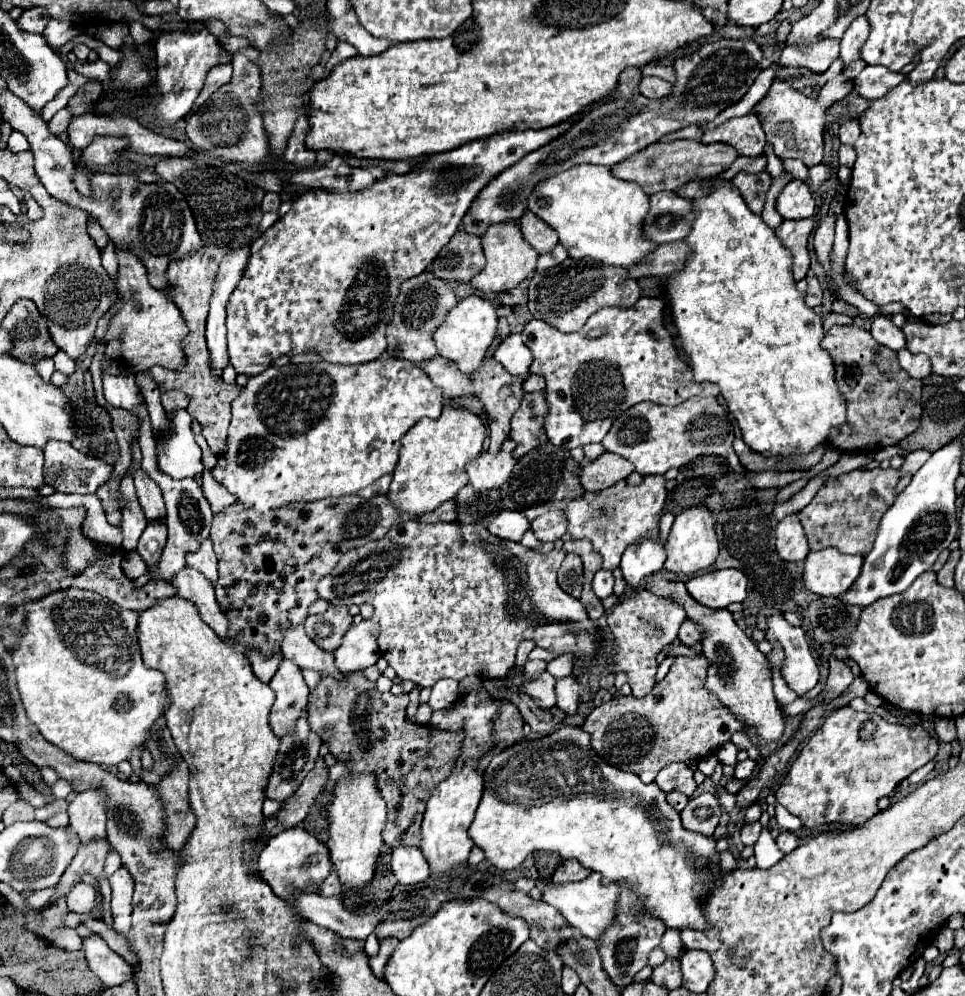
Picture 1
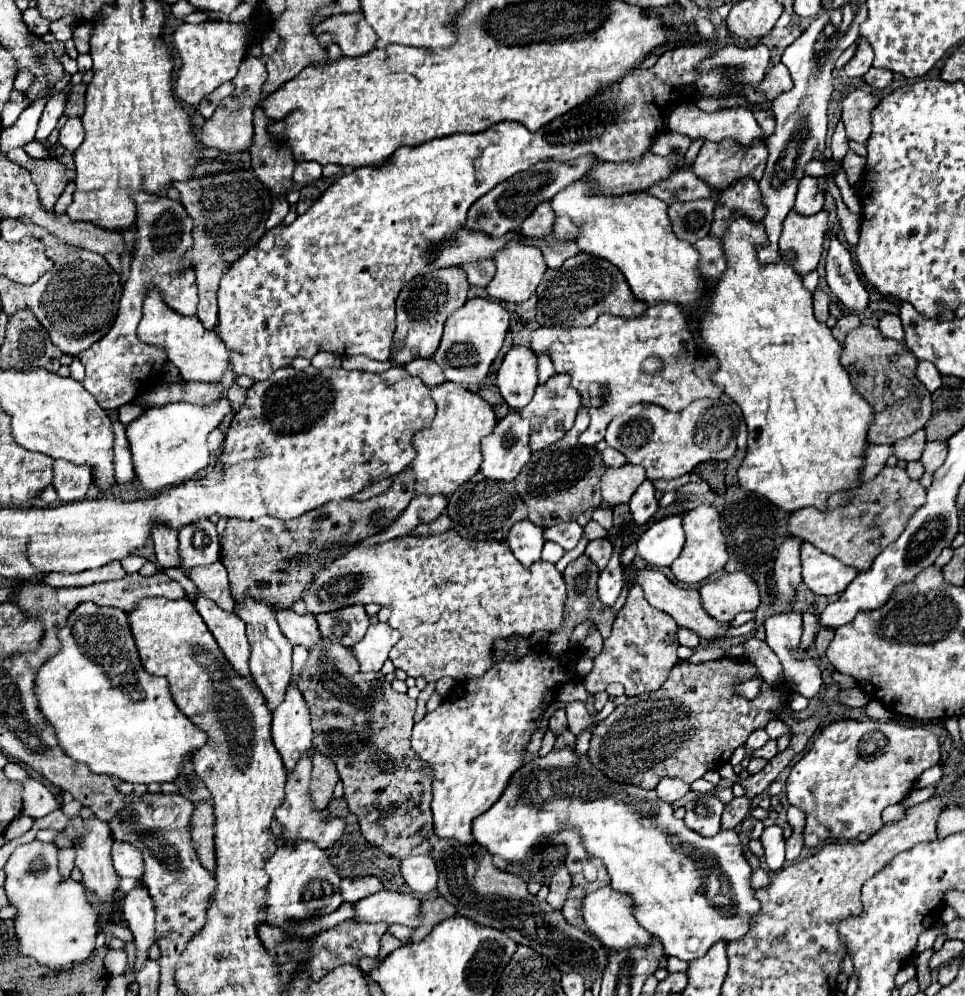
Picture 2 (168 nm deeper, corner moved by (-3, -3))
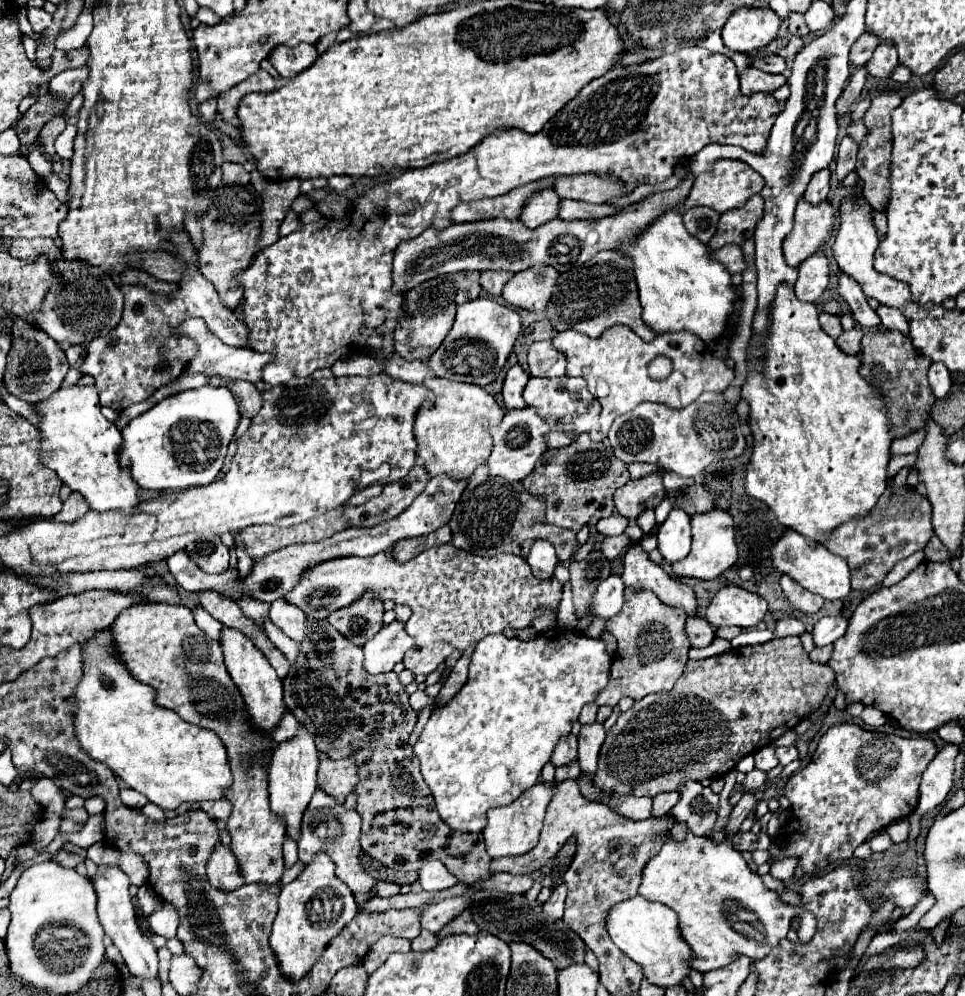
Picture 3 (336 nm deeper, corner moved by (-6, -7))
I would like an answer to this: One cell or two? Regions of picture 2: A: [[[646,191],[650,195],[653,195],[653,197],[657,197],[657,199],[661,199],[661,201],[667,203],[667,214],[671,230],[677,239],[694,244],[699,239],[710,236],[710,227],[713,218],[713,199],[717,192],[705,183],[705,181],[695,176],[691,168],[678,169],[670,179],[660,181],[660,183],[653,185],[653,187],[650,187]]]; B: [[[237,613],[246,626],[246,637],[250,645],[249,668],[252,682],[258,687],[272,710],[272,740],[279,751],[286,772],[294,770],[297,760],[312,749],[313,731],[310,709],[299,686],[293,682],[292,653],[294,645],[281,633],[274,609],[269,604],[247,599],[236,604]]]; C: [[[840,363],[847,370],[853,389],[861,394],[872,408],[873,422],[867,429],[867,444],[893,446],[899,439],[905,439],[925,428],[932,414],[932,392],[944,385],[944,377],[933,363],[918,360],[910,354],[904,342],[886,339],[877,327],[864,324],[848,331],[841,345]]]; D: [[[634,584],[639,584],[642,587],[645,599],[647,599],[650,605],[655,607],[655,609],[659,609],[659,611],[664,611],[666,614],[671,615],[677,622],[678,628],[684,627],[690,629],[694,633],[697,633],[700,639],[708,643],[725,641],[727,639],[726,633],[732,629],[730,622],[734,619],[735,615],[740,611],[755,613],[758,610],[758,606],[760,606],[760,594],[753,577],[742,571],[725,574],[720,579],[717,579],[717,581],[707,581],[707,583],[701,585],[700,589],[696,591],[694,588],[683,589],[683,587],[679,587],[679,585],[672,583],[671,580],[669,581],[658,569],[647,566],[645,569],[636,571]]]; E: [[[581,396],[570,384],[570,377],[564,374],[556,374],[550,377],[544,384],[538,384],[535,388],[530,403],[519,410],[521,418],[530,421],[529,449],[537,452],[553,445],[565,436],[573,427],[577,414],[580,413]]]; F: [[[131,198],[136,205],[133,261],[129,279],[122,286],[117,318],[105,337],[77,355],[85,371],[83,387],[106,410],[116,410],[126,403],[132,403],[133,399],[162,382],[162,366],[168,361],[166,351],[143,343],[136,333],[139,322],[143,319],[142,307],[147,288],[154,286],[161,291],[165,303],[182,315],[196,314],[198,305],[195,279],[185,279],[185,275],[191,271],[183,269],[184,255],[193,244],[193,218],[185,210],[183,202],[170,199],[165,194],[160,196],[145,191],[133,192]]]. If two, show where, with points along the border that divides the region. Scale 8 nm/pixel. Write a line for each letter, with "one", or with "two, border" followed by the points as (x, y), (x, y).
A: two, border (712, 199), (708, 197), (688, 201), (675, 201), (668, 206)
B: two, border (292, 682), (285, 688), (282, 701), (272, 710)
C: two, border (918, 360), (914, 375), (931, 392)
D: two, border (699, 590), (700, 604), (716, 620), (729, 622)
E: one
F: one

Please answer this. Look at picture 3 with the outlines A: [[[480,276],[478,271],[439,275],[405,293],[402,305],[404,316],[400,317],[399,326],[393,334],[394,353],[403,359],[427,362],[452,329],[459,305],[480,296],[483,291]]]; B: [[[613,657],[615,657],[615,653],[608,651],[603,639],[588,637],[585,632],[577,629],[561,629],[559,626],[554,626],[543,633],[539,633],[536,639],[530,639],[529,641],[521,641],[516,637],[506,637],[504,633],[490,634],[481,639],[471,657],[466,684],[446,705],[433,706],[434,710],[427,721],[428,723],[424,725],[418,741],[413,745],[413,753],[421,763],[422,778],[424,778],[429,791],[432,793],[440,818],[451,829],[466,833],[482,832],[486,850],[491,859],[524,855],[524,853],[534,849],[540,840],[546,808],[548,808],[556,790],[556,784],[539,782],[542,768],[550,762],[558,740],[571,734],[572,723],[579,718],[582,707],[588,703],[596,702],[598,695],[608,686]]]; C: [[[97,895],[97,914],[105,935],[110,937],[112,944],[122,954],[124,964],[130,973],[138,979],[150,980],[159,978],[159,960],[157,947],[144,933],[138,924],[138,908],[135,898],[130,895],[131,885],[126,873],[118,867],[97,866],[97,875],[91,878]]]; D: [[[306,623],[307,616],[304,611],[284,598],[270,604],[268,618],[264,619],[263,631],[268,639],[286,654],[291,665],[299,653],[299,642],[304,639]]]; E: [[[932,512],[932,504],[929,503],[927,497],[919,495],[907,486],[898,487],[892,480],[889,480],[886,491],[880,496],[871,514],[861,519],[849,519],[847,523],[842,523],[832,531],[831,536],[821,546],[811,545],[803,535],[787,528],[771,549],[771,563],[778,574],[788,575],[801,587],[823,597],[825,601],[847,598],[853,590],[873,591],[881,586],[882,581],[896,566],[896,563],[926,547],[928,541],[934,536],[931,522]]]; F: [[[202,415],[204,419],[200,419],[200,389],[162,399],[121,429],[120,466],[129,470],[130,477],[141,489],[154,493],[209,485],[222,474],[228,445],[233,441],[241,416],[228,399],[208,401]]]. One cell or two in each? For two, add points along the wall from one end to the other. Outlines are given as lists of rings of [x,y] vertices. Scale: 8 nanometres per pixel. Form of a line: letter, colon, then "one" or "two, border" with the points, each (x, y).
A: one
B: two, border (538, 782), (529, 786), (508, 804), (490, 808), (486, 812), (486, 824), (481, 831)
C: one
D: two, border (268, 618), (290, 639), (298, 642)
E: two, border (822, 544), (832, 553), (840, 556), (847, 564), (850, 573), (850, 588), (852, 590)
F: one

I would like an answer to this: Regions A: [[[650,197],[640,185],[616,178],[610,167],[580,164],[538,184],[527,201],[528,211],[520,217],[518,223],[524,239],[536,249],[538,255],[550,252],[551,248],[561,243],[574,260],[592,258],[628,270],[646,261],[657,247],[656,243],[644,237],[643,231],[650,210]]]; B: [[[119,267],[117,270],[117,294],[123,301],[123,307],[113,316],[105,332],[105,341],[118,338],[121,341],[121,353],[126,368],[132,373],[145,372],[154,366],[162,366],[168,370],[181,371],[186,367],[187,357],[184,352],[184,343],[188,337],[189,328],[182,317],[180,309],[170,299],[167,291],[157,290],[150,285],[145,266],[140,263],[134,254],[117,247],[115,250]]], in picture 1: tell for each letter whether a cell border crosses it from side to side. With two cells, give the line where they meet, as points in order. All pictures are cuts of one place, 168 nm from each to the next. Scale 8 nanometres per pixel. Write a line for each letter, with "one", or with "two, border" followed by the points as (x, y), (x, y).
A: two, border (528, 211), (536, 213), (555, 232), (559, 242)
B: one

